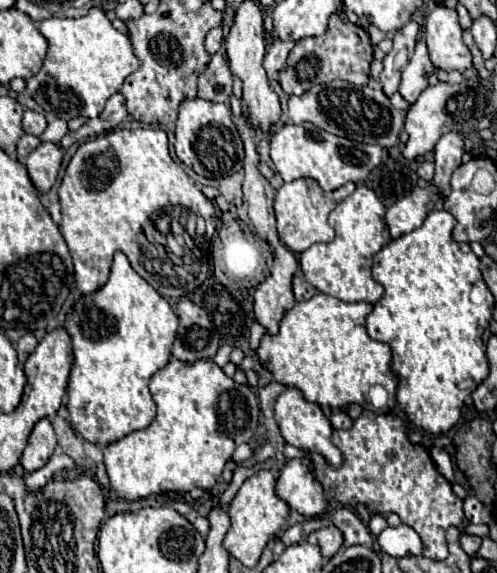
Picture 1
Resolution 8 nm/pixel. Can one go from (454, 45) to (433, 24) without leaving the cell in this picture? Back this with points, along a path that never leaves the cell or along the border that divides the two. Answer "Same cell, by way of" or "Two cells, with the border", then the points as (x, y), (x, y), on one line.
Same cell, by way of (432, 30)

